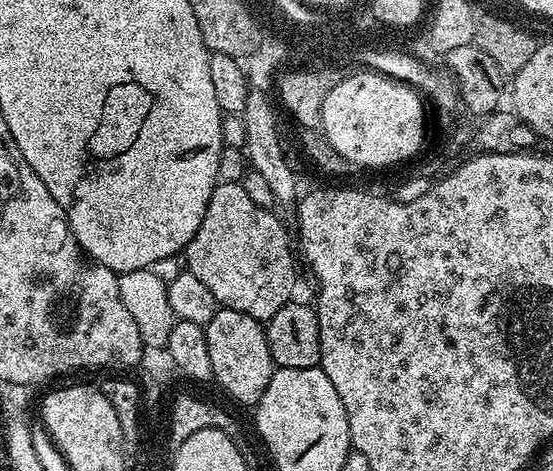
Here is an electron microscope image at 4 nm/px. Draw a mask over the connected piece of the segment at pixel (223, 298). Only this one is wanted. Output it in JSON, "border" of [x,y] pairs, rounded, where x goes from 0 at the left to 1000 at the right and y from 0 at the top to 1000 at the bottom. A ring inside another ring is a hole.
{"border":[[[396,386],[387,393],[383,420],[376,420],[362,488],[354,488],[333,529],[335,575],[354,582],[383,616],[394,648],[434,658],[434,667],[448,667],[448,675],[468,684],[488,679],[499,658],[526,643],[539,603],[539,577],[532,571],[535,535],[524,529],[524,501],[499,452],[463,437],[436,386]]]}

